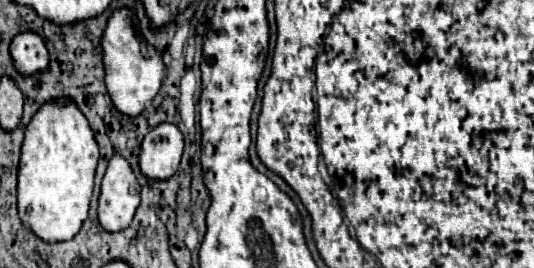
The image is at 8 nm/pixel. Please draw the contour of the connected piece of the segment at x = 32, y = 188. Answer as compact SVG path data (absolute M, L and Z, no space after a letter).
M67 96L45 102L25 128L19 162L19 216L45 242L71 240L85 222L99 146L85 114Z

